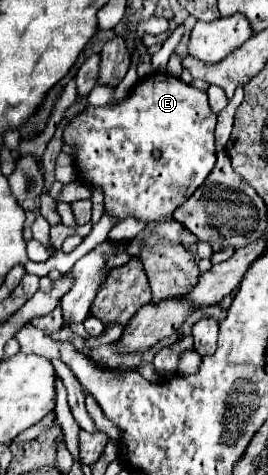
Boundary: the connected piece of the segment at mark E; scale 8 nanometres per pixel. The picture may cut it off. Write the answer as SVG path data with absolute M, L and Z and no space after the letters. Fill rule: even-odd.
M153 73L147 79L137 81L133 91L129 91L119 105L95 107L73 119L63 137L65 143L75 145L75 167L81 181L103 187L105 209L111 215L119 221L131 215L151 223L169 217L183 205L215 167L215 123L217 115L211 111L205 91L185 85L181 79ZM153 151L159 151L161 159L155 159Z

